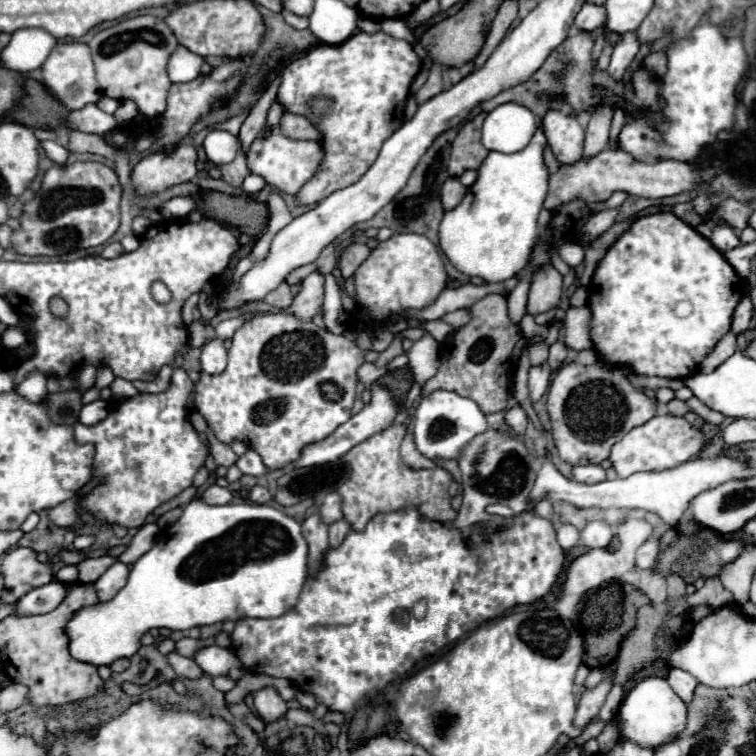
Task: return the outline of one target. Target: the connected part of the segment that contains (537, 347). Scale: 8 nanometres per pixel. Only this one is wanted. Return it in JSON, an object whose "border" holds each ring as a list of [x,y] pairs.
{"border":[[[538,342],[538,344],[530,344],[528,346],[528,354],[530,354],[530,364],[544,364],[548,360],[548,344],[546,342]]]}

